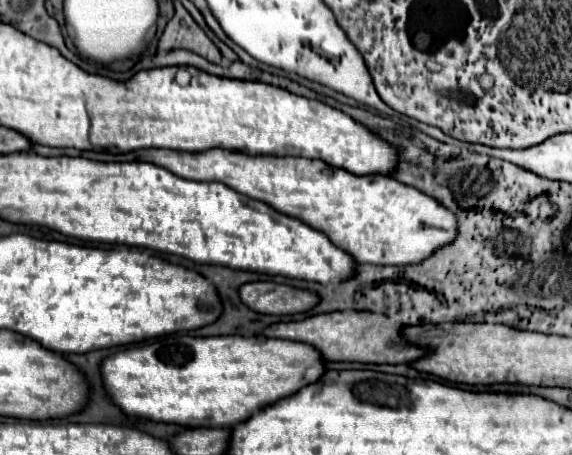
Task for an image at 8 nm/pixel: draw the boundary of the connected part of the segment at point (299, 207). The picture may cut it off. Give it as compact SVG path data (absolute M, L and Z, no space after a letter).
M148 149L148 151L134 151L128 155L112 155L112 153L100 153L100 151L82 151L82 157L96 159L96 161L148 161L158 167L164 167L172 171L174 175L182 179L192 181L220 181L228 185L230 189L248 195L252 199L260 199L274 207L276 211L298 217L310 227L326 233L332 243L354 255L358 263L370 263L370 265L416 265L428 259L428 255L434 255L436 249L446 247L456 239L456 215L448 211L442 203L436 203L430 195L424 195L422 191L416 191L410 185L404 185L392 177L382 175L352 175L350 171L336 169L324 161L304 159L304 157L270 157L270 155L240 155L236 151L202 151L202 153L184 153L184 151L164 151L164 149Z

